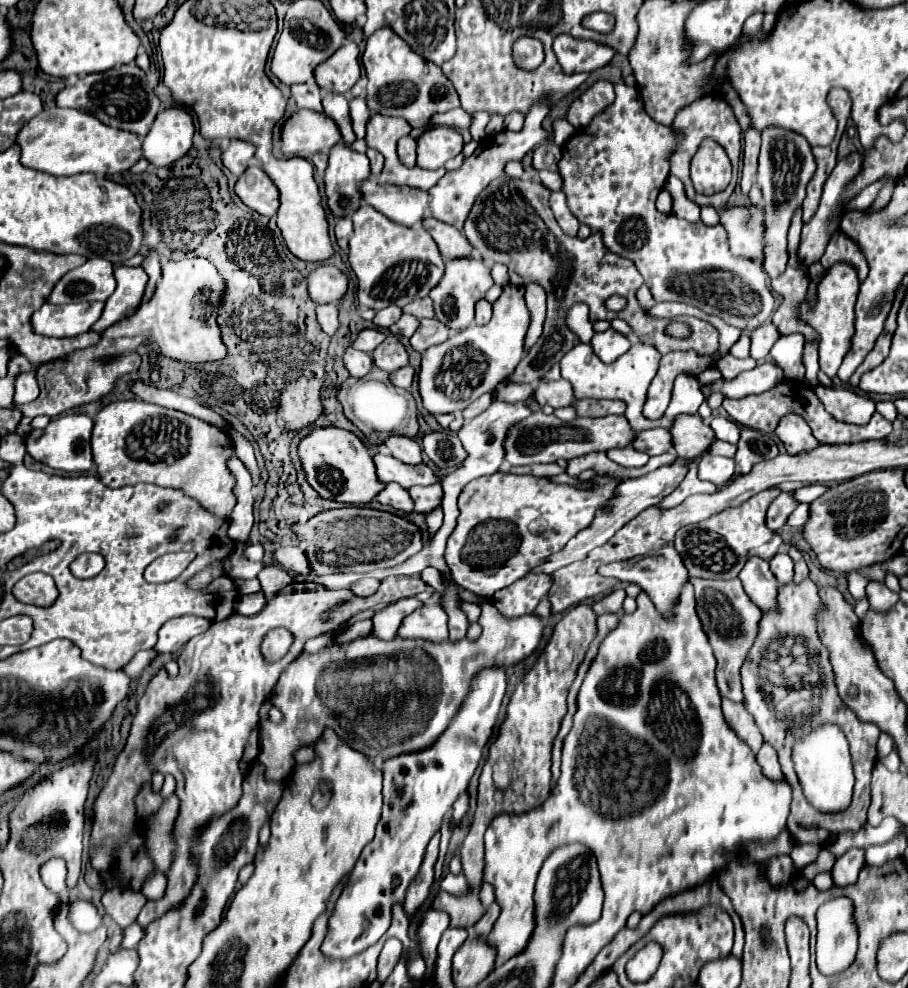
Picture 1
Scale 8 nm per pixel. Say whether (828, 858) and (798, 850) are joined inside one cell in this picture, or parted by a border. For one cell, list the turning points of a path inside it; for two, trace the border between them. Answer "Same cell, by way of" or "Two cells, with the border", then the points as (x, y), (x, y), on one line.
Two cells, with the border (800, 872), (805, 867), (808, 867), (808, 864), (811, 864), (812, 862), (815, 862), (817, 860), (817, 857), (819, 856), (822, 846)

